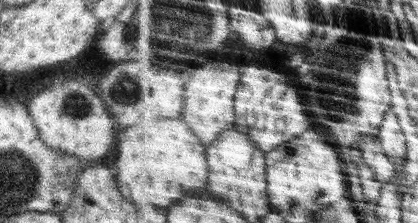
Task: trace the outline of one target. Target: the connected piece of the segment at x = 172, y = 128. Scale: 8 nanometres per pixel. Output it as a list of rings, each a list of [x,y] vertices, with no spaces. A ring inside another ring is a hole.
[[[158,118],[158,119],[138,119],[130,127],[118,129],[116,135],[116,161],[114,161],[114,175],[118,182],[118,190],[121,190],[122,196],[130,200],[136,206],[144,203],[154,203],[160,207],[170,207],[178,203],[180,199],[192,197],[194,193],[180,193],[180,191],[196,191],[202,189],[206,192],[209,185],[211,167],[209,159],[206,157],[206,145],[200,141],[198,135],[190,129],[190,124],[180,118]]]

